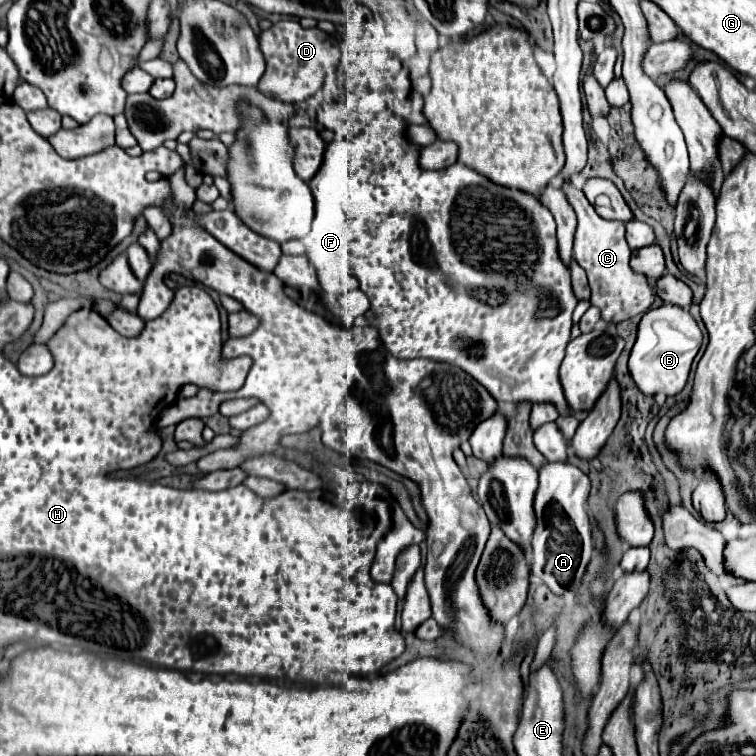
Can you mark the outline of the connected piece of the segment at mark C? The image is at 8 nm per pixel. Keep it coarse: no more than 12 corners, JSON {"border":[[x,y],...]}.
{"border":[[563,183],[579,219],[573,259],[611,323],[647,313],[649,279],[629,265],[625,225]]}

